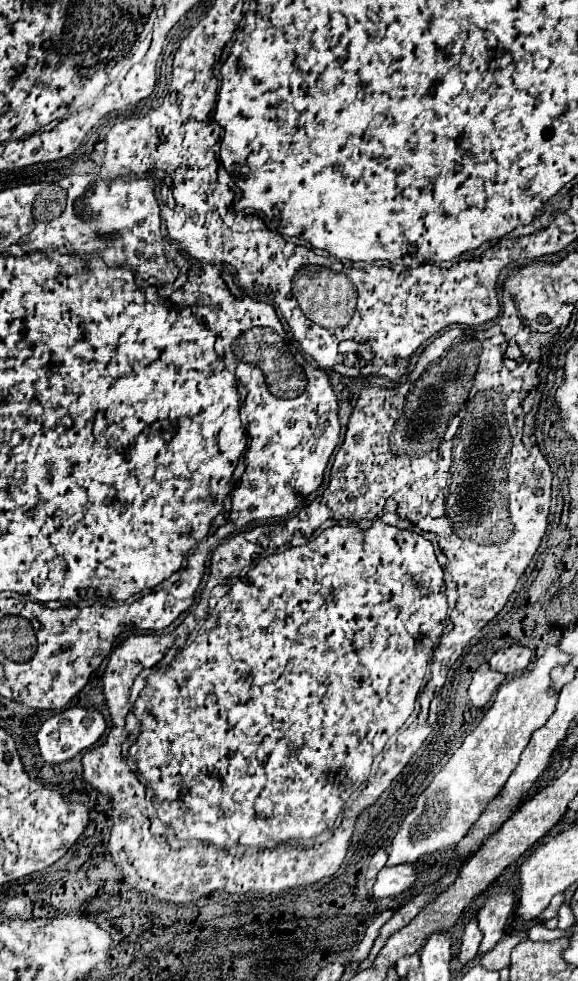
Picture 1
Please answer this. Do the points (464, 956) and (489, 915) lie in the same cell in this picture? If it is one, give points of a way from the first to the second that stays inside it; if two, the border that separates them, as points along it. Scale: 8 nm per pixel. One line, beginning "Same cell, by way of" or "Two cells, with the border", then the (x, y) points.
Two cells, with the border (474, 918), (478, 921), (479, 929), (483, 934), (481, 946), (478, 950), (478, 957)

